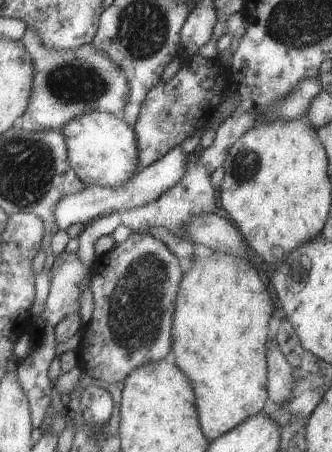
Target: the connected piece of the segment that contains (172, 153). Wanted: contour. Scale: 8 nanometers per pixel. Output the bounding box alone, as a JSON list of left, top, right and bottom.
[55,145,188,229]

